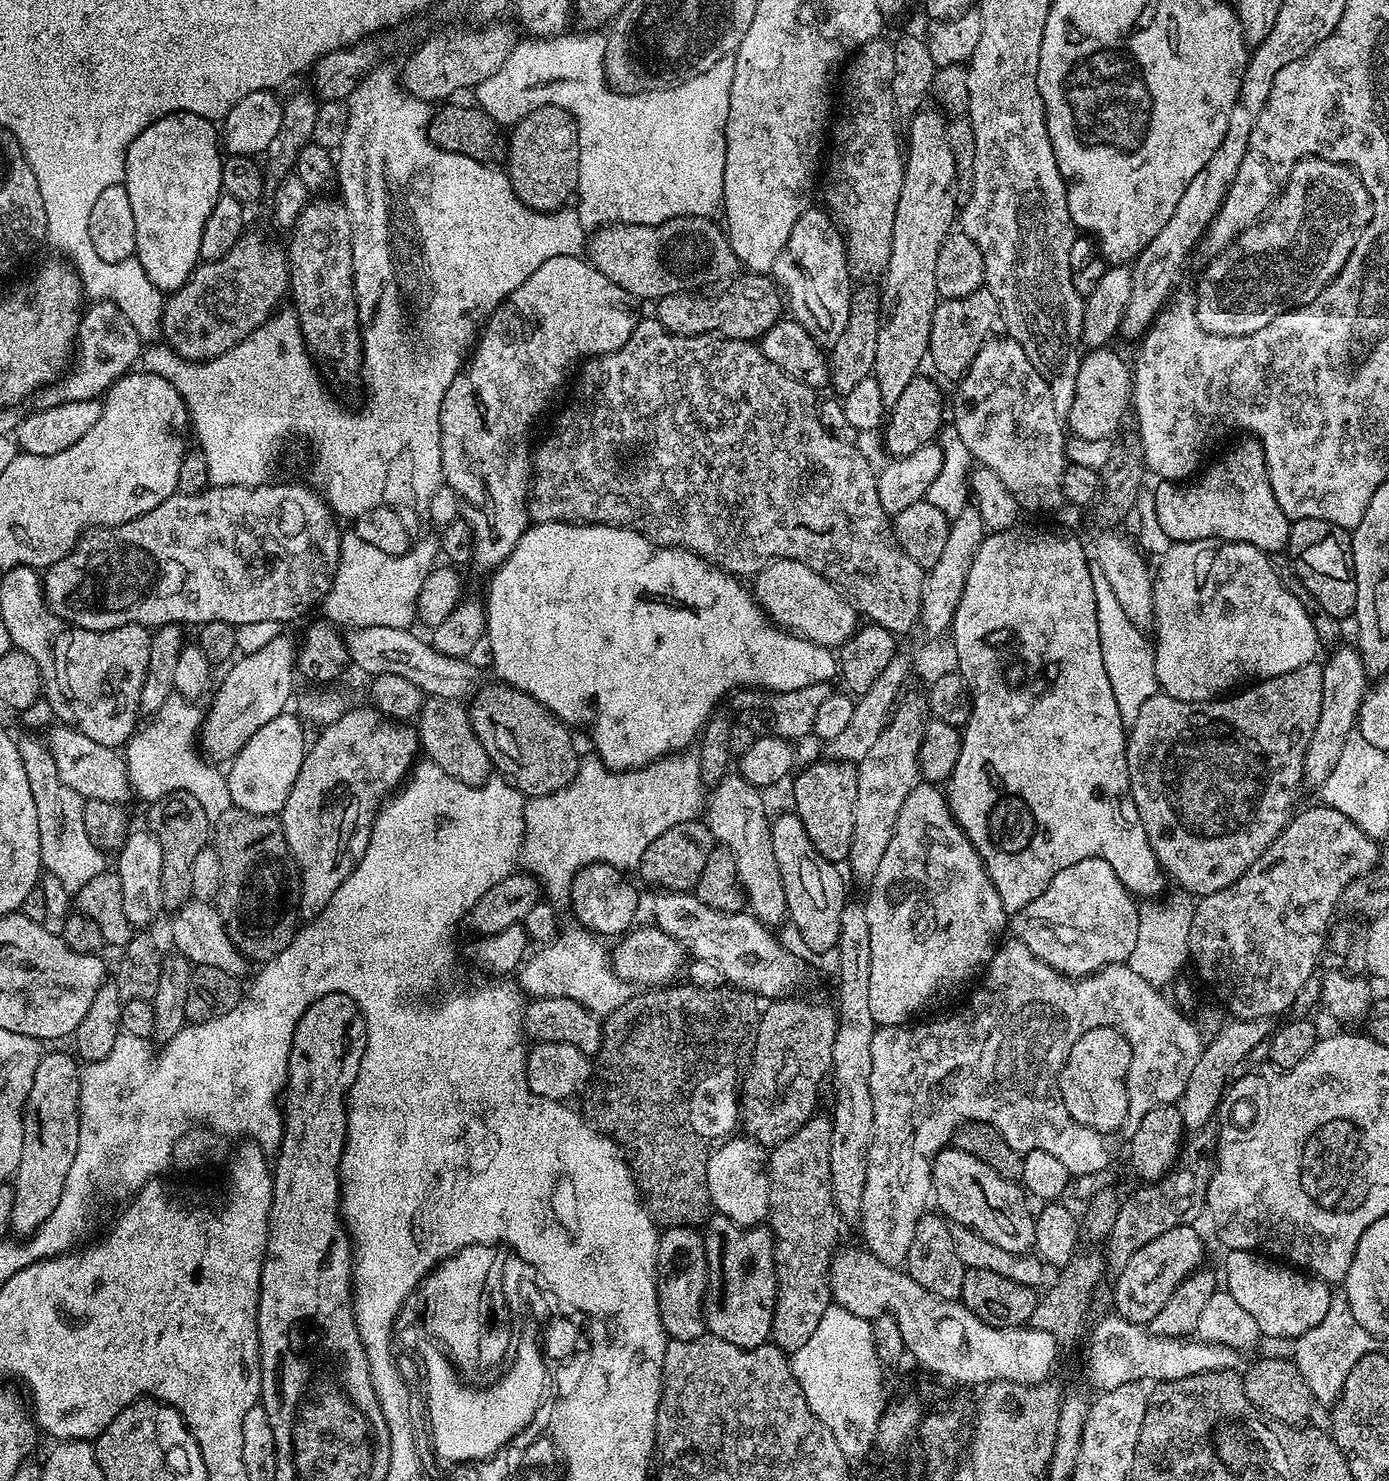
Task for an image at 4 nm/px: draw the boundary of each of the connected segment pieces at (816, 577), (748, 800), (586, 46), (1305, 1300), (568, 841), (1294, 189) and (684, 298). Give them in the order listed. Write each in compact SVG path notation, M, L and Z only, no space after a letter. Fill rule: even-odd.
M772 560L755 573L755 580L754 599L773 624L795 635L805 636L810 642L829 650L839 649L840 645L847 642L856 632L858 613L853 601L835 584L828 581L822 574L815 572L810 566L797 560Z
M729 774L711 789L706 800L706 823L712 832L712 839L717 845L726 847L734 858L736 867L736 880L740 884L740 890L744 893L746 908L755 916L761 924L773 926L786 916L786 898L784 887L780 885L780 871L778 870L778 858L774 858L774 846L772 845L772 827L770 816L764 813L764 800L761 789L755 788L750 782L746 782L739 774Z
M592 30L584 34L588 36L568 37L568 34L561 34L555 38L525 38L521 44L519 41L506 62L502 62L500 69L490 74L486 82L476 85L475 103L497 122L503 121L503 116L509 116L509 121L512 122L529 116L542 107L542 88L550 88L550 84L556 84L554 80L560 76L574 78L582 66L588 66L588 62L598 64L598 60L604 60L606 39L603 35L599 36L600 34L599 31Z
M1229 1251L1227 1255L1224 1276L1222 1272L1223 1283L1224 1280L1228 1283L1226 1290L1251 1314L1254 1322L1258 1322L1258 1330L1265 1337L1277 1336L1280 1340L1291 1341L1326 1318L1334 1292L1319 1276L1273 1262L1255 1252Z
M681 750L675 754L669 754L654 763L648 764L645 768L634 768L627 772L613 772L611 768L607 768L599 758L581 759L580 768L576 772L576 777L565 786L562 790L558 790L554 794L546 794L545 796L533 796L525 803L524 806L524 841L520 843L520 859L523 871L533 876L539 882L543 895L546 897L547 903L556 909L557 913L564 914L570 908L570 889L572 880L576 876L579 868L584 868L588 864L609 864L621 870L639 869L642 862L642 854L646 854L650 842L654 842L654 838L658 838L658 834L663 834L665 830L670 830L670 826L678 826L678 822L690 822L697 819L701 815L702 805L706 800L706 792L702 787L700 778L700 762L697 753L692 750Z
M1317 154L1299 160L1279 196L1263 218L1223 245L1204 268L1194 287L1196 321L1202 330L1222 336L1248 335L1293 306L1313 300L1339 274L1356 245L1356 237L1372 220L1372 196L1353 168Z
M740 274L725 288L728 289L718 293L713 300L707 300L704 294L695 291L664 296L655 301L654 318L667 332L676 332L680 336L719 334L729 340L749 342L763 336L766 330L770 330L770 326L781 319L781 293L771 275Z

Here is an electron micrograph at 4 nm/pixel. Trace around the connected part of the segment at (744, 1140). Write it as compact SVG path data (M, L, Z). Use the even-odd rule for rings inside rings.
M736 1134L724 1141L708 1160L706 1170L708 1199L711 1207L739 1228L763 1225L768 1218L768 1162L765 1145L744 1134Z

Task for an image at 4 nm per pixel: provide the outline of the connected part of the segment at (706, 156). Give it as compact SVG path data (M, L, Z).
M735 55L722 58L702 74L671 88L659 88L657 92L617 92L609 86L608 96L592 96L592 108L584 112L571 112L578 126L578 182L574 193L574 207L582 226L595 230L605 224L661 224L679 216L711 217L712 211L721 207L724 199L724 171L726 170L726 122L730 114L730 86L734 82Z

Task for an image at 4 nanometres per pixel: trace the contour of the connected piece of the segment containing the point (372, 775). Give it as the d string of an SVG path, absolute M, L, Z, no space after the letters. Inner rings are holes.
M349 707L333 724L327 725L321 731L324 733L316 741L311 741L302 768L298 771L297 781L286 798L284 808L278 813L288 849L300 878L298 912L305 921L316 918L328 905L330 898L334 898L334 890L338 890L338 886L342 886L342 882L346 882L348 875L356 869L362 854L366 854L377 812L403 785L417 763L418 753L421 751L420 737L415 727L383 716L375 707L367 707Z

